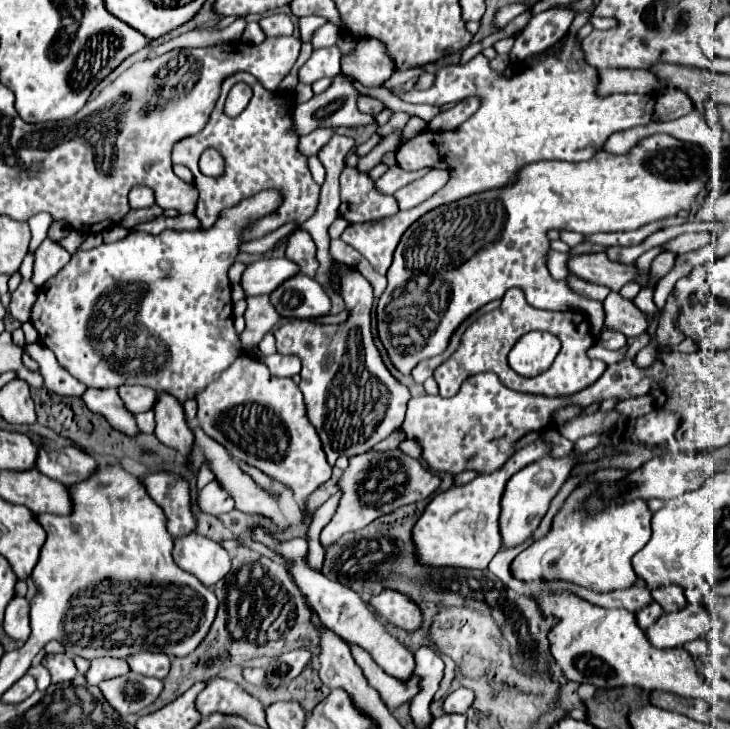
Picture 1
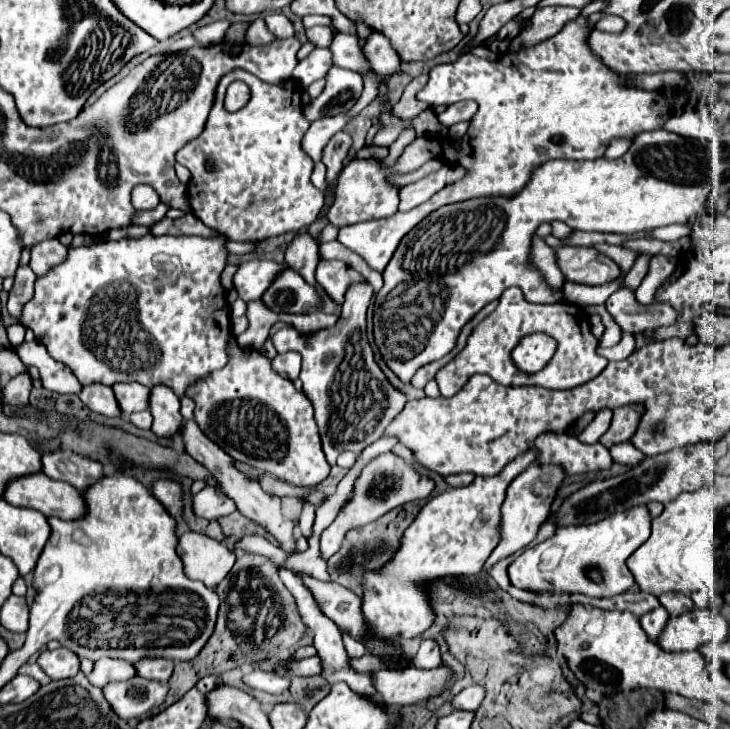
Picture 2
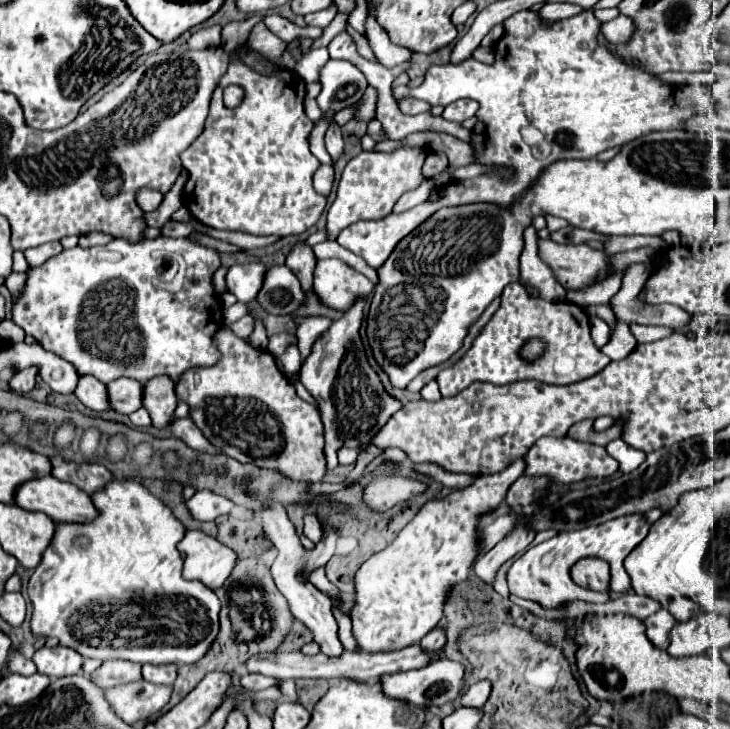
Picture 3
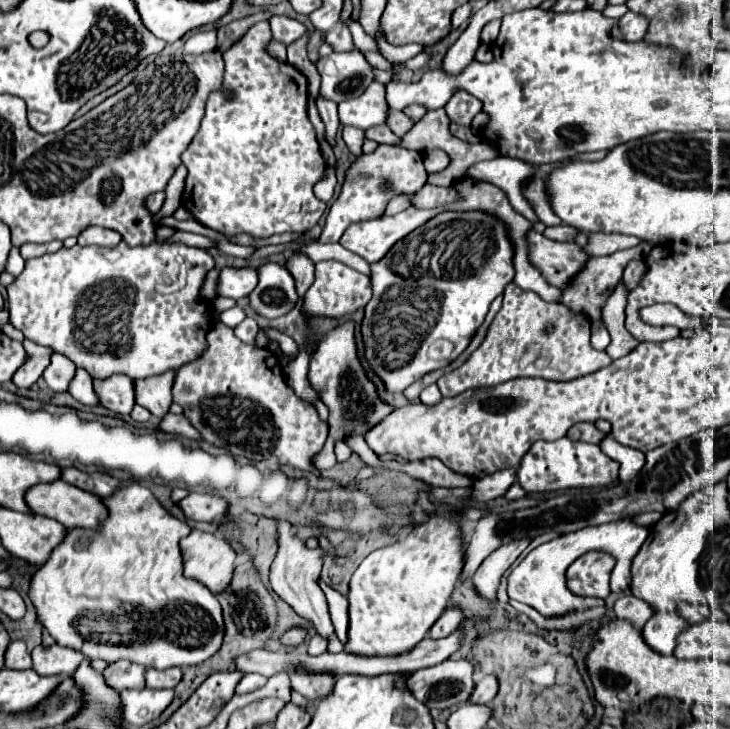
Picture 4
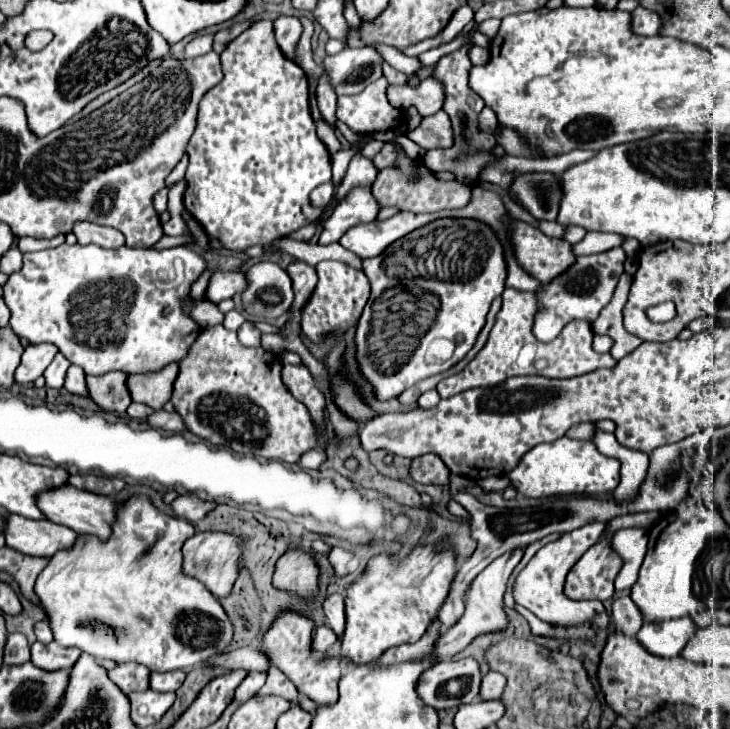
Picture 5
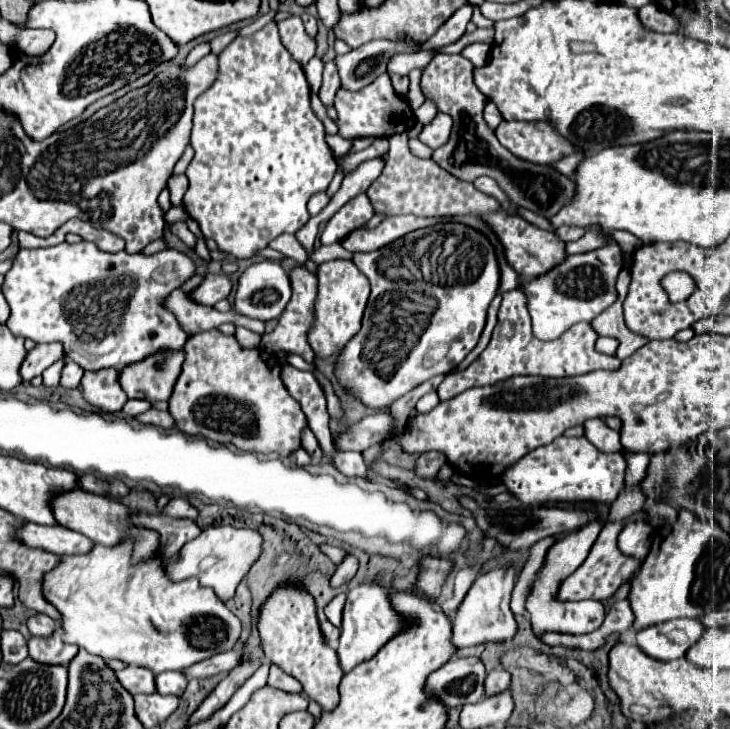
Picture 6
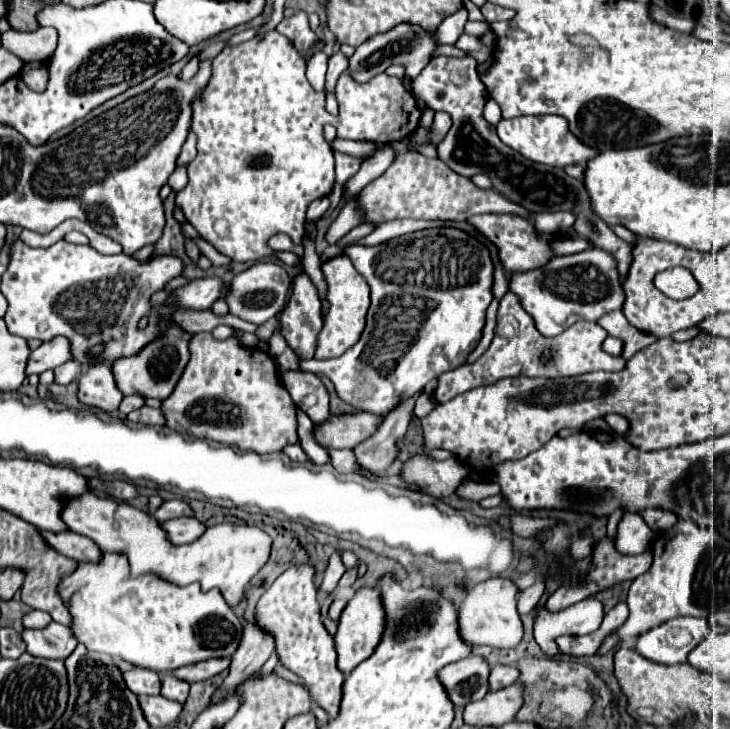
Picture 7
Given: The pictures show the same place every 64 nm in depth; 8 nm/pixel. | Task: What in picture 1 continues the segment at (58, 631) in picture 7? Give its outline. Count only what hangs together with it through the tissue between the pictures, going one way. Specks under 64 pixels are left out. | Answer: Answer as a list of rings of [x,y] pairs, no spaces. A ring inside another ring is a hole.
[[[56,654],[56,656],[46,656],[44,666],[52,674],[52,682],[70,682],[76,676],[76,666],[66,654]]]

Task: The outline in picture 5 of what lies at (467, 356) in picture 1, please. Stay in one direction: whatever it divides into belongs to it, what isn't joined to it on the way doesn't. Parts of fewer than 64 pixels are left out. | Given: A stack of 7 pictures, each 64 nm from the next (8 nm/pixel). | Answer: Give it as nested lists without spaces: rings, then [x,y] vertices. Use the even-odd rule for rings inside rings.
[[[506,288],[504,294],[502,294],[504,302],[502,302],[502,308],[496,316],[496,322],[490,330],[490,336],[488,336],[488,342],[484,344],[484,348],[474,356],[474,360],[462,368],[460,372],[444,378],[438,382],[436,390],[442,398],[450,398],[454,394],[460,394],[464,390],[470,390],[470,388],[486,388],[486,386],[498,386],[502,384],[504,380],[512,378],[512,376],[532,376],[532,374],[538,374],[538,368],[530,366],[530,368],[518,368],[516,364],[516,358],[518,358],[518,352],[520,348],[526,344],[526,342],[538,342],[536,336],[532,334],[532,326],[534,326],[534,316],[538,314],[538,298],[534,292],[520,292],[520,290],[514,290],[514,288]],[[572,320],[568,322],[562,332],[552,342],[538,342],[538,354],[536,358],[546,360],[546,368],[540,370],[540,376],[546,378],[574,378],[588,372],[594,372],[598,368],[612,368],[616,360],[610,354],[598,354],[592,350],[592,326],[586,320]]]

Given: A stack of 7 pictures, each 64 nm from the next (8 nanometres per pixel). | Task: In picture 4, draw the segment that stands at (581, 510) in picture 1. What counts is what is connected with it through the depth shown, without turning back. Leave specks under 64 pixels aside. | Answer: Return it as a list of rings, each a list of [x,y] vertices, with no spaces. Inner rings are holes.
[[[622,518],[618,522],[608,522],[608,524],[578,530],[576,534],[558,536],[558,538],[546,542],[546,544],[540,544],[532,552],[528,552],[526,558],[510,572],[508,596],[514,598],[514,600],[530,604],[532,608],[536,608],[544,616],[560,616],[560,614],[568,614],[568,612],[580,610],[580,608],[604,606],[602,598],[578,596],[566,586],[568,566],[590,550],[602,550],[616,560],[616,566],[614,566],[610,579],[611,591],[622,592],[630,588],[630,562],[632,562],[632,558],[636,556],[636,550],[640,550],[642,542],[646,538],[648,538],[648,528],[638,526],[632,518]]]

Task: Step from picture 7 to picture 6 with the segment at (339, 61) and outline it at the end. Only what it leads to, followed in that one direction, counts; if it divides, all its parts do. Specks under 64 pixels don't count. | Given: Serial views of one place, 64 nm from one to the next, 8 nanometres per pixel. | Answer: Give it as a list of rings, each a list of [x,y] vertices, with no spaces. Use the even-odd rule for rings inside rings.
[[[326,62],[324,72],[322,72],[322,86],[318,92],[324,108],[334,104],[334,96],[338,92],[338,86],[340,86],[340,78],[336,78],[336,66],[332,66],[332,62]]]

